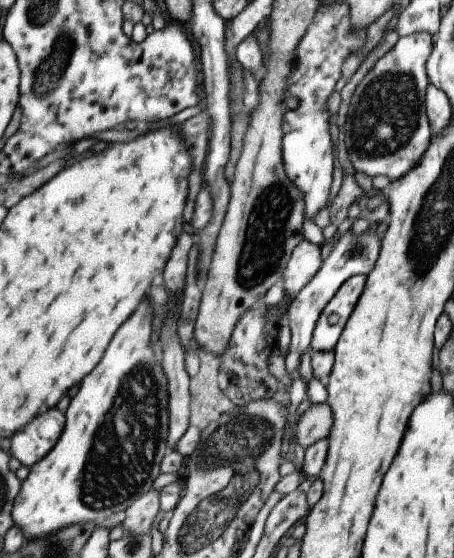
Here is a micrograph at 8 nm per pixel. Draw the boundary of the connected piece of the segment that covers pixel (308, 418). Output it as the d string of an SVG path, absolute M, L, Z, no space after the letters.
M326 402L310 405L295 424L294 440L296 444L302 449L306 449L314 442L327 437L331 423L332 414Z

